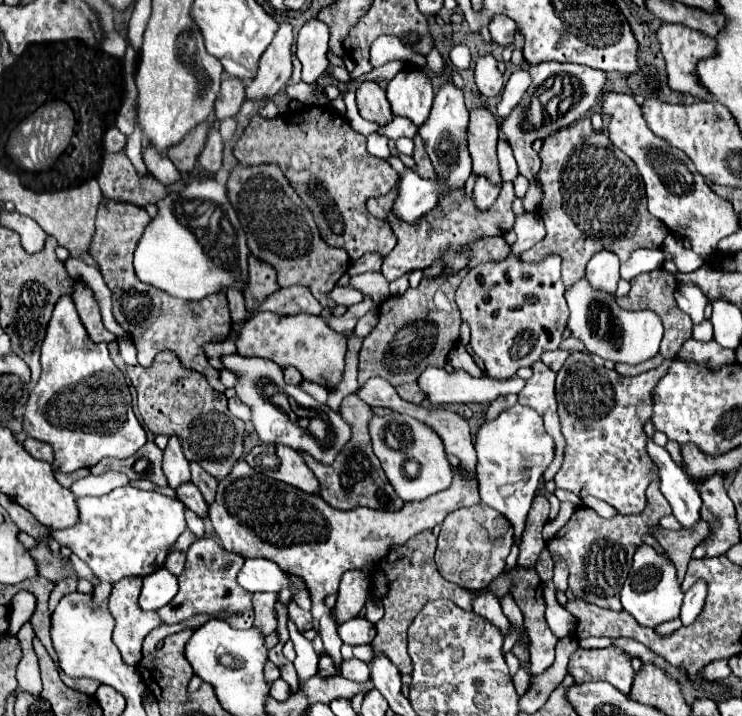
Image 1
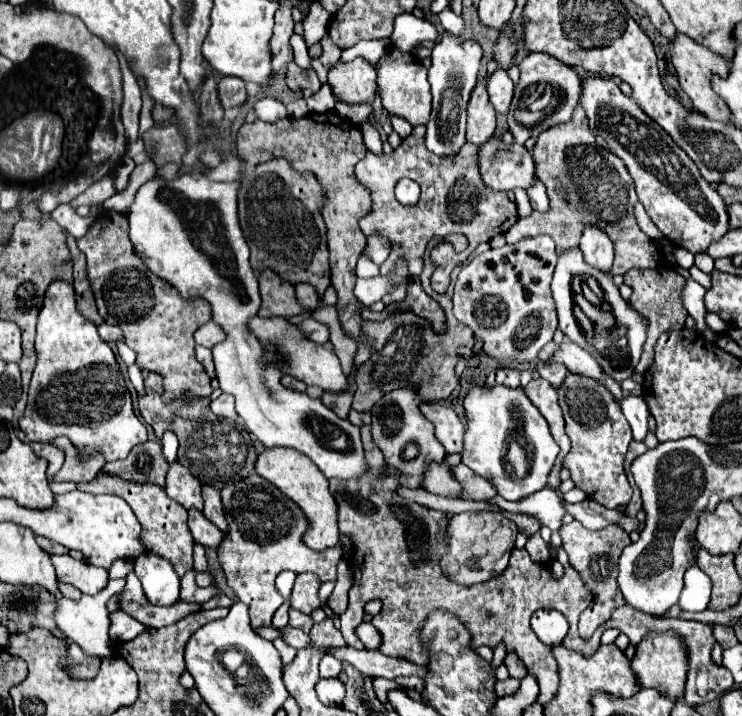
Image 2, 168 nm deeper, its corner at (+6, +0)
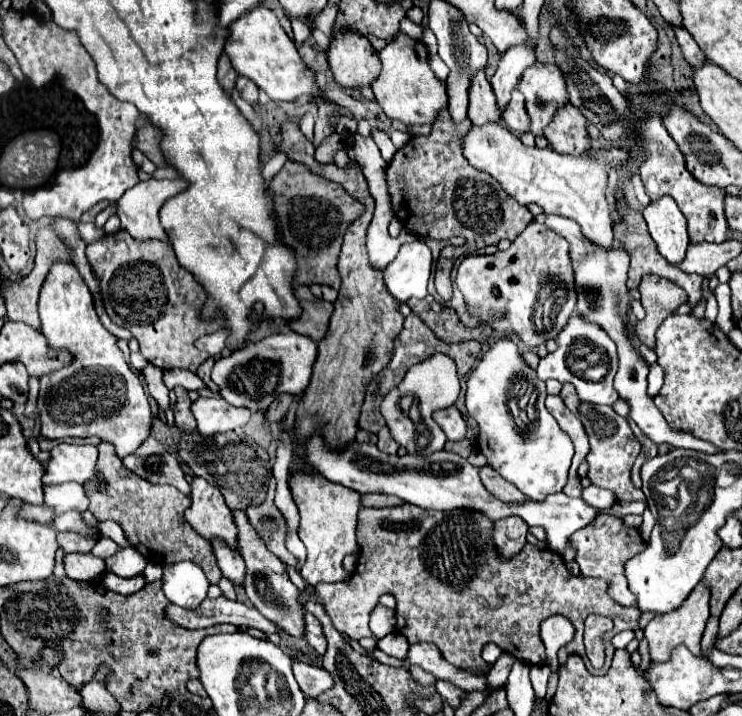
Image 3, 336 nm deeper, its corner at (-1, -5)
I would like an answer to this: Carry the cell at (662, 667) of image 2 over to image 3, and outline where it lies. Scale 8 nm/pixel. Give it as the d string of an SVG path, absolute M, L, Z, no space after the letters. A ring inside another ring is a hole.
M704 583L696 585L696 589L688 595L688 599L678 607L674 609L672 613L664 613L664 615L656 615L644 629L644 635L648 639L648 649L650 649L650 661L652 663L664 663L670 659L672 651L680 645L686 645L692 655L700 657L702 655L702 649L700 649L700 639L702 639L702 633L704 633L704 625L706 625L706 619L710 617L710 607L708 607L708 601L710 601L710 591Z

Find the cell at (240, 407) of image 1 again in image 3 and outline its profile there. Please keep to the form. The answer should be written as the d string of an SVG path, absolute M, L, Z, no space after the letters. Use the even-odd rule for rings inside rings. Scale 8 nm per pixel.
M200 397L192 403L192 413L198 421L198 431L206 437L240 429L250 421L252 415L248 407L234 407L220 397Z

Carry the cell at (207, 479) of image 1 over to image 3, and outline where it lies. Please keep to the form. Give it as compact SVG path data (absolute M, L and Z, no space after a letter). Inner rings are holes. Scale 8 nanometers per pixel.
M232 511L234 515L234 525L238 529L238 537L236 537L236 549L240 551L240 555L244 557L246 563L246 577L244 577L244 589L246 595L250 599L250 603L270 621L274 621L276 625L282 625L282 629L292 635L292 637L302 637L304 629L302 629L302 617L304 617L304 607L298 605L296 597L298 597L298 587L290 581L286 567L280 559L272 557L272 553L268 553L268 549L264 547L264 543L260 541L260 537L256 537L256 531L252 529L252 525L248 525L248 519L244 517L244 511Z

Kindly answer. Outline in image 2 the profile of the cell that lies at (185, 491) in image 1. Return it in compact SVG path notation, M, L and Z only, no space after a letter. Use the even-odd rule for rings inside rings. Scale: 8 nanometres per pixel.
M191 508L191 512L189 512L189 530L197 544L201 544L205 548L213 548L213 550L217 550L221 546L221 540L223 540L221 530L215 528L215 524L211 524L209 520L205 520L205 516L201 512L197 512L195 508Z

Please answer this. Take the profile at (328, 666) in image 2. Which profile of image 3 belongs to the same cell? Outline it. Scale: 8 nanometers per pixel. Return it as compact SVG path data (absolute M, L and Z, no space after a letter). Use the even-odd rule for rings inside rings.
M304 661L294 663L294 677L300 689L310 697L320 695L334 685L334 677L330 671L326 671L324 667L316 667L312 663L304 663Z

